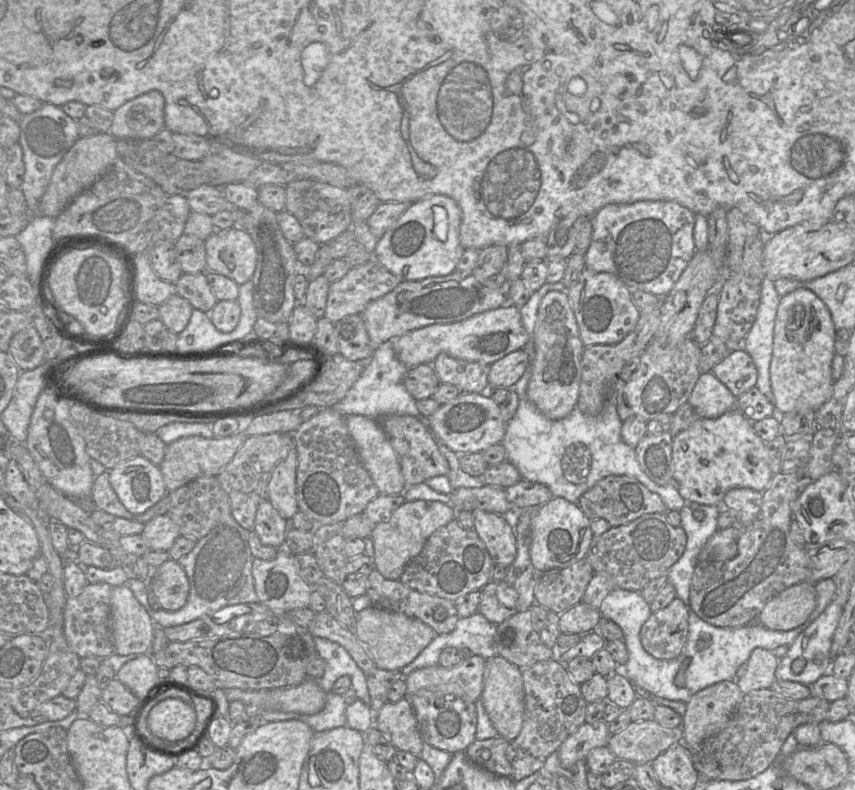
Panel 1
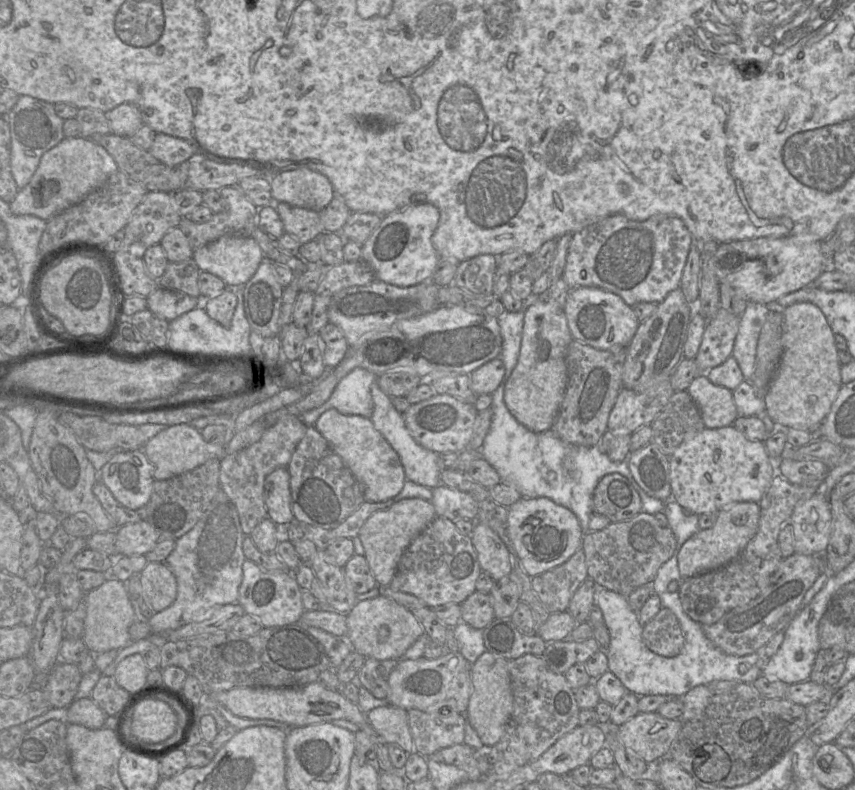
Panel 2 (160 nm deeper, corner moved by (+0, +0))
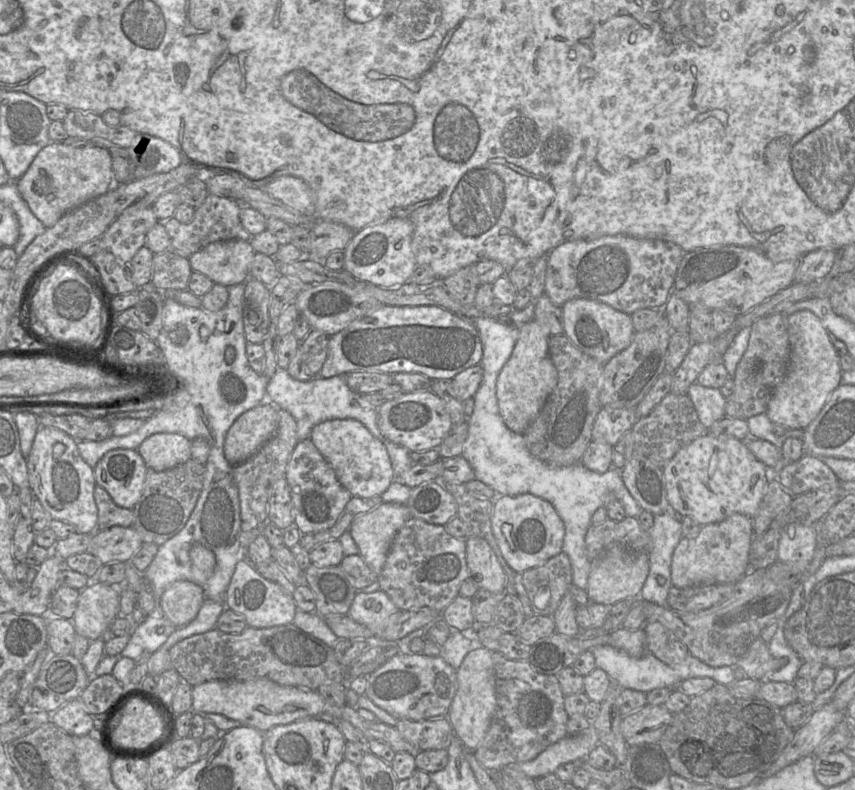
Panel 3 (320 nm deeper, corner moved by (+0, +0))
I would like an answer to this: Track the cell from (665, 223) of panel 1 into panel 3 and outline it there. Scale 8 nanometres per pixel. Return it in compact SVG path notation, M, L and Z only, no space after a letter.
M605 235L568 241L548 254L544 293L557 306L584 298L608 304L629 315L643 308L663 309L670 297L684 250L663 239Z

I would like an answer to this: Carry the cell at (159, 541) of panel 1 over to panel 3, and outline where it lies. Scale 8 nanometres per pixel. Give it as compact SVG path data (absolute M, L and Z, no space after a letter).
M112 526L109 529L96 530L94 533L89 534L92 534L92 538L89 542L87 552L99 558L100 561L103 563L103 565L107 563L118 563L118 562L130 563L132 557L141 548L143 544L143 541L141 540L139 534L133 527L124 528L121 526Z

